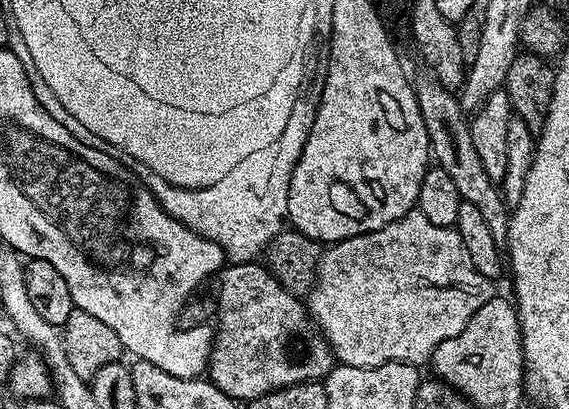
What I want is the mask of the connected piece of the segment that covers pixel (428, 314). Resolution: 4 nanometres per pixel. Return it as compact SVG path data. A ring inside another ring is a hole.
M413 211L394 223L386 223L386 227L382 227L378 231L370 231L362 235L354 235L350 239L331 242L321 252L320 262L316 268L316 281L306 294L306 308L316 326L320 328L320 332L324 334L328 346L332 348L332 356L339 364L350 367L378 367L391 361L405 361L408 365L420 367L423 366L423 361L424 364L431 362L438 343L446 343L446 339L454 339L454 335L458 335L458 331L462 331L462 327L466 327L466 323L470 323L470 315L474 315L474 311L478 311L478 307L482 307L482 303L486 303L494 296L492 285L494 285L493 278L482 275L482 271L478 271L474 267L474 263L470 263L466 243L462 243L462 235L457 229L430 223L430 219L426 219L426 215Z

